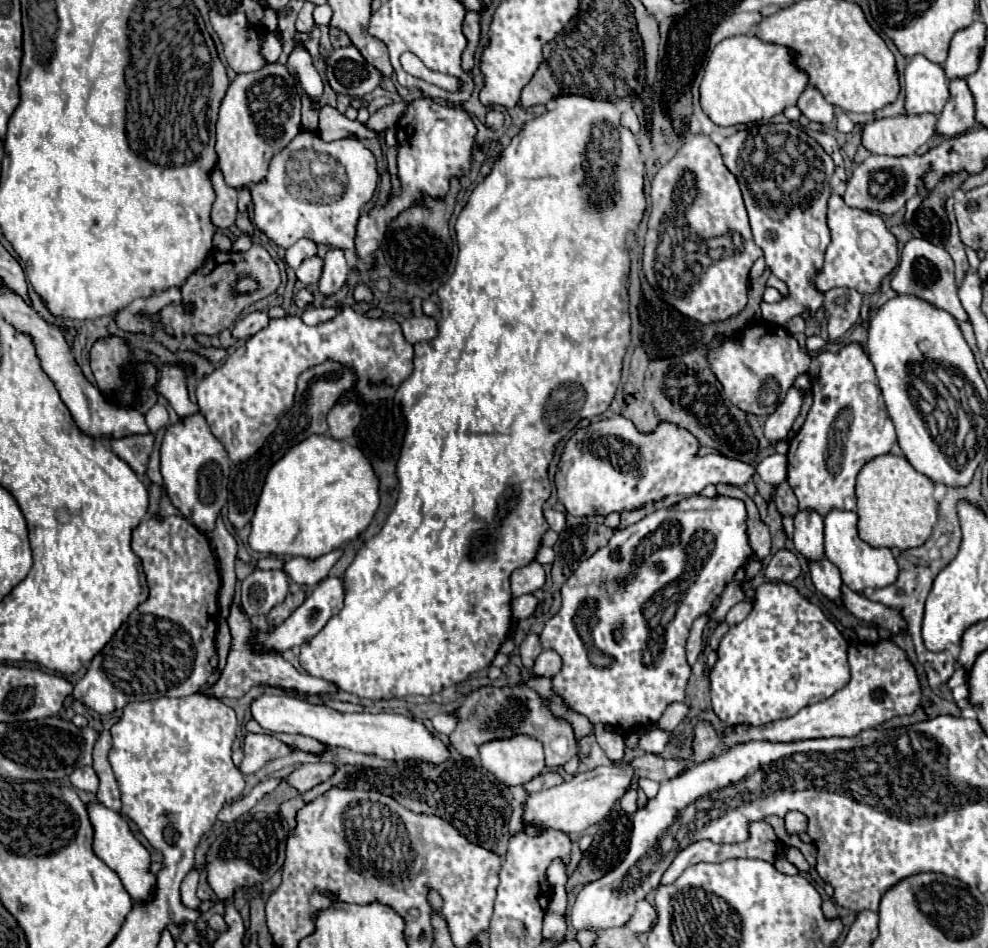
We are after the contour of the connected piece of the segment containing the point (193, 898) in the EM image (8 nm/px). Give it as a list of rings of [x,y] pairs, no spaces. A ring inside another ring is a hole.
[[[193,869],[193,871],[187,873],[187,877],[185,877],[183,883],[181,883],[181,901],[183,901],[183,905],[189,907],[189,909],[199,909],[199,905],[201,905],[201,901],[199,901],[197,895],[195,895],[197,881],[199,881],[199,871]]]

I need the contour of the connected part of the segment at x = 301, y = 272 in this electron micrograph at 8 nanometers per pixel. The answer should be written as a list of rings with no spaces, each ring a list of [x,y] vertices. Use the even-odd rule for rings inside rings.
[[[317,255],[315,257],[309,257],[301,263],[301,267],[295,271],[297,273],[297,279],[307,287],[307,285],[317,285],[319,279],[321,279],[321,273],[323,273],[323,259],[319,259]]]

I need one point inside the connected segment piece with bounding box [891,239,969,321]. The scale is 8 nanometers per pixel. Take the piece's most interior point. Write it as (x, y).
(926, 271)

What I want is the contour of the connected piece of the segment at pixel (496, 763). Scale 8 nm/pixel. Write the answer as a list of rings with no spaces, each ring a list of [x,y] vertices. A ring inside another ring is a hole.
[[[529,735],[493,739],[479,747],[481,763],[505,785],[523,785],[545,771],[543,743]]]

